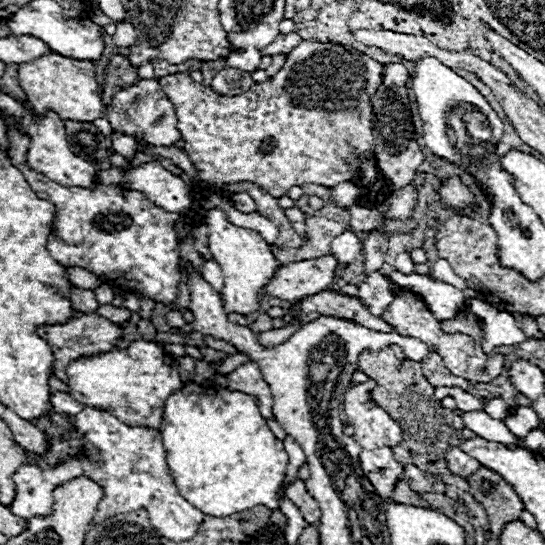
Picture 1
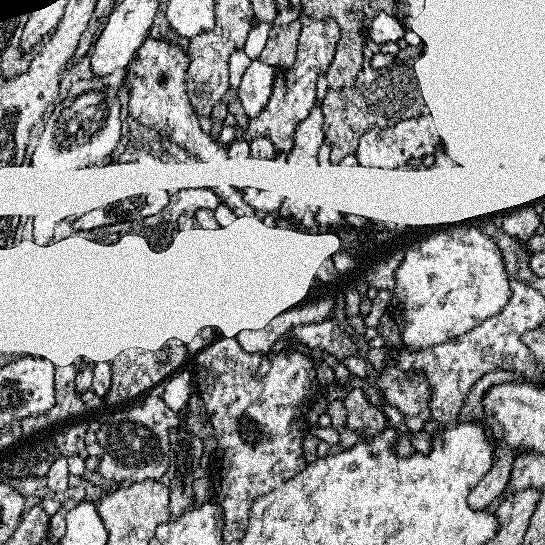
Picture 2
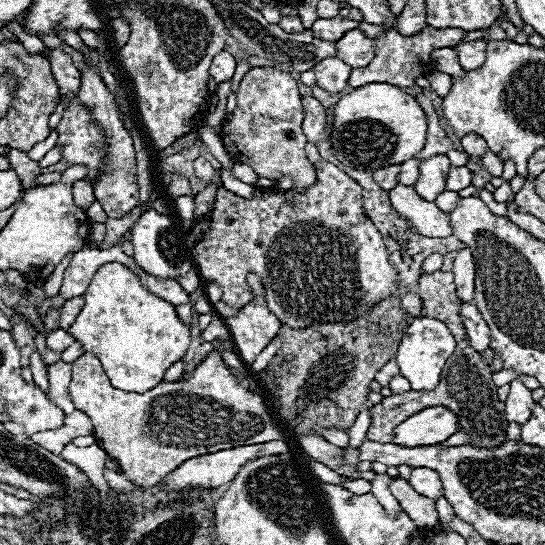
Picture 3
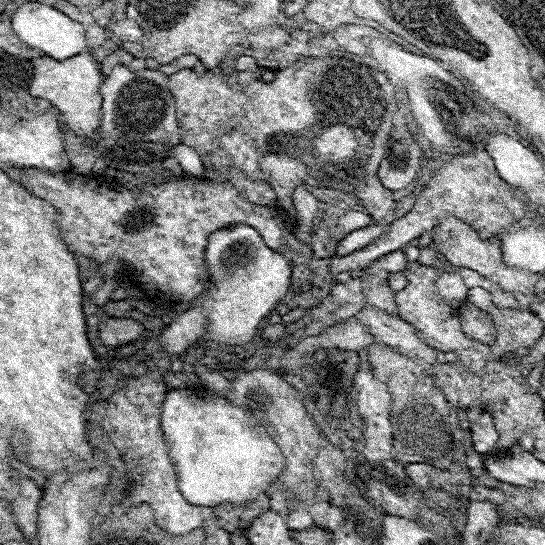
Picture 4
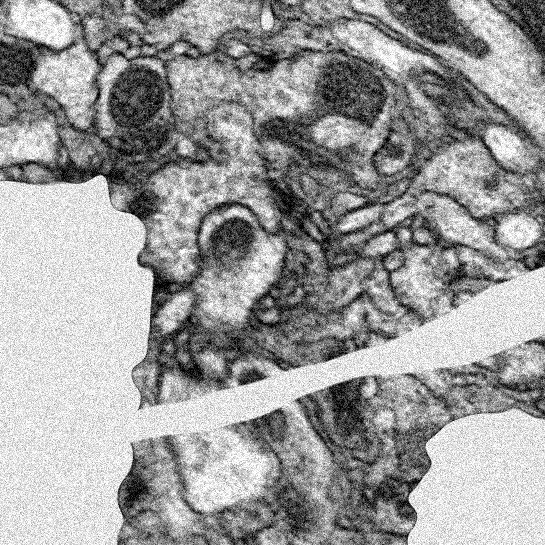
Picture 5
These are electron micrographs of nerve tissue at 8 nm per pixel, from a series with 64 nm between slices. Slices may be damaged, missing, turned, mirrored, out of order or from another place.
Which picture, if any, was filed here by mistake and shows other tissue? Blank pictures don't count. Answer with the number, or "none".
3

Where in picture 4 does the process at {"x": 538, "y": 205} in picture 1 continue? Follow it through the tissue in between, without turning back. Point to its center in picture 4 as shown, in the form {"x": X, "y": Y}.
{"x": 518, "y": 166}

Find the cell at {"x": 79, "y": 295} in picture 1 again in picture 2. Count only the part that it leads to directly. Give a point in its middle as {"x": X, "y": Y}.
{"x": 349, "y": 437}

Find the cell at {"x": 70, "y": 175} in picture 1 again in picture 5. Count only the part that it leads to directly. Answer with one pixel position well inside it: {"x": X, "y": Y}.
{"x": 35, "y": 142}

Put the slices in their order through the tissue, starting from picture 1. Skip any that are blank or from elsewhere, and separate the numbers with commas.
1, 2, 4, 5

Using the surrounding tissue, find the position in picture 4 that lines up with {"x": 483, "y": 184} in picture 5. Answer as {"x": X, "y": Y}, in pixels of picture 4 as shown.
{"x": 488, "y": 201}

